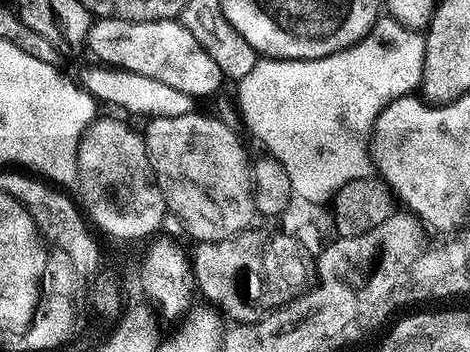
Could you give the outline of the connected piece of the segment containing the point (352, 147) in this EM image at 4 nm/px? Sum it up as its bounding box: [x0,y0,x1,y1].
[235,16,426,204]

